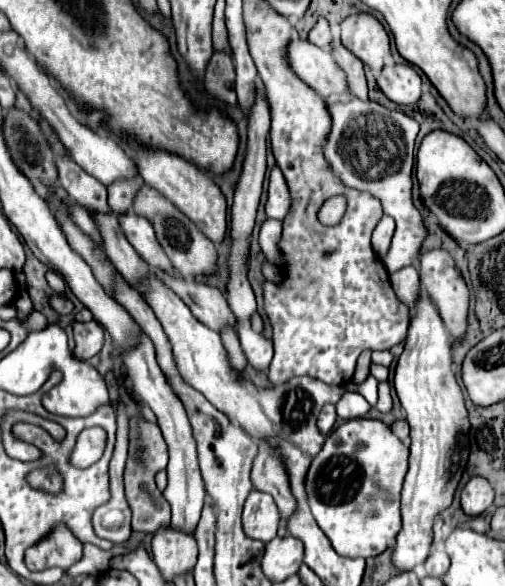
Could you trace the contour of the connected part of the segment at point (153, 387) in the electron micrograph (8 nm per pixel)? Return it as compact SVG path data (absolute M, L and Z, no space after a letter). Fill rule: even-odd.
M143 333L141 339L137 341L135 347L125 349L121 355L121 361L125 363L123 367L129 369L129 379L133 381L133 391L153 409L155 417L157 417L157 425L165 437L167 449L169 449L169 465L167 465L167 489L165 489L165 499L171 505L171 525L173 529L181 529L183 533L193 533L197 527L197 521L201 517L201 507L205 503L205 485L201 479L201 471L199 471L199 463L197 463L197 449L195 449L195 439L191 433L191 425L185 413L185 407L181 401L177 401L177 397L173 395L163 371L159 369L157 361L155 361L155 349L151 339Z

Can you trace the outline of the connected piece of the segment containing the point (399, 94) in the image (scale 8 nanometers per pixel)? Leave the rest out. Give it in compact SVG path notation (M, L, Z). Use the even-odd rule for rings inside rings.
M389 65L377 75L379 89L397 105L411 105L421 97L421 77L411 65Z

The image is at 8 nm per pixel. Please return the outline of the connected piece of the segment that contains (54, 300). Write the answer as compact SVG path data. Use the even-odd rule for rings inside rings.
M61 295L51 297L51 307L53 307L59 315L69 315L69 313L73 311L73 303L71 303L67 297L61 297Z

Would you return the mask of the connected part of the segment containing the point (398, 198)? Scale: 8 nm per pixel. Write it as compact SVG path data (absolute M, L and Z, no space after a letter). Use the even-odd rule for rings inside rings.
M351 99L349 103L327 103L327 111L331 115L331 131L323 143L323 153L331 171L347 187L377 197L383 205L383 213L395 219L397 237L393 237L391 249L383 257L383 265L389 273L411 265L419 257L421 245L427 237L427 227L411 197L411 171L419 123L401 111L361 99Z

